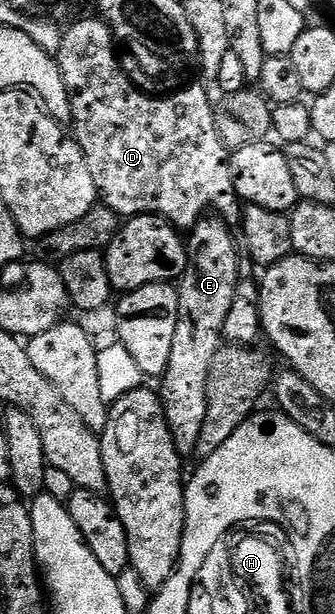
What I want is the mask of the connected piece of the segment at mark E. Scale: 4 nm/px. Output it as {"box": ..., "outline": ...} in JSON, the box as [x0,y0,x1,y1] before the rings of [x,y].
{"box":[161,215,241,455],"outline":[[[204,215],[200,217],[199,221],[193,226],[186,234],[185,240],[187,248],[189,250],[189,256],[187,259],[187,270],[183,272],[183,276],[179,278],[177,282],[177,288],[179,290],[179,310],[177,311],[177,335],[173,335],[173,351],[169,354],[169,363],[167,364],[167,370],[164,371],[161,384],[161,400],[163,403],[163,418],[167,421],[169,431],[173,435],[173,443],[177,447],[177,451],[181,455],[194,454],[197,447],[197,439],[201,439],[201,427],[205,427],[205,411],[207,410],[207,376],[209,375],[209,363],[213,363],[213,355],[217,355],[217,351],[221,348],[221,334],[225,327],[225,319],[229,315],[229,311],[233,307],[235,302],[235,295],[239,291],[239,282],[241,280],[241,272],[239,273],[239,253],[241,257],[241,245],[233,234],[232,226],[228,225],[222,217],[218,215]]]}

